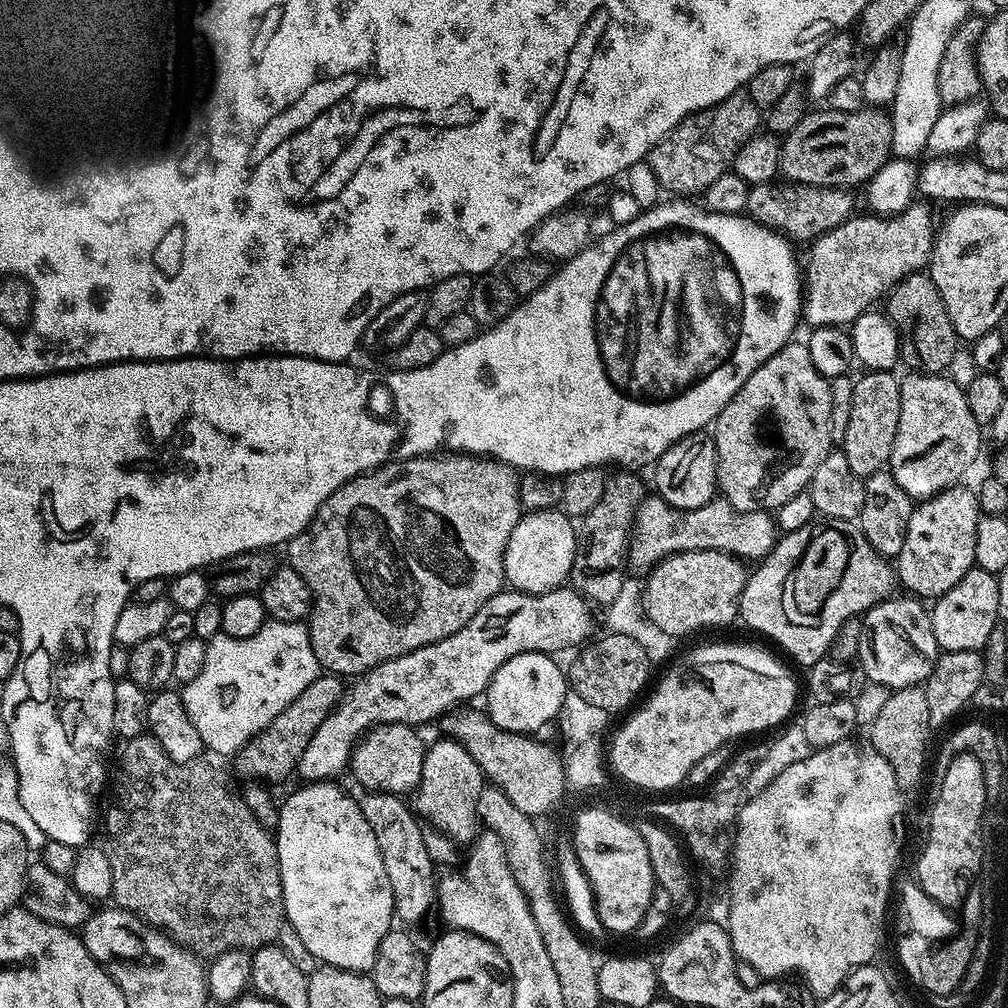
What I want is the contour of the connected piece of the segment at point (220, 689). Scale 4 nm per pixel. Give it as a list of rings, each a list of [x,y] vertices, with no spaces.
[[[273,619],[265,622],[262,630],[250,638],[230,638],[221,634],[207,641],[202,670],[198,670],[198,676],[182,688],[190,722],[204,724],[204,730],[210,724],[220,724],[218,732],[236,732],[236,724],[244,724],[244,716],[260,716],[260,708],[266,708],[266,723],[274,722],[274,718],[278,718],[278,714],[282,714],[282,710],[286,710],[286,706],[290,706],[290,702],[321,675],[320,663],[312,655],[311,646],[307,623],[285,626],[282,621]]]

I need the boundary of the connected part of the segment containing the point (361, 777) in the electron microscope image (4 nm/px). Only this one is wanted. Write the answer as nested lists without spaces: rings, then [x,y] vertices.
[[[377,724],[357,740],[355,748],[352,749],[350,772],[356,775],[357,782],[364,787],[364,790],[389,792],[392,796],[403,797],[404,792],[411,793],[419,785],[426,744],[425,741],[420,741],[420,736],[416,732],[419,731],[410,724]]]

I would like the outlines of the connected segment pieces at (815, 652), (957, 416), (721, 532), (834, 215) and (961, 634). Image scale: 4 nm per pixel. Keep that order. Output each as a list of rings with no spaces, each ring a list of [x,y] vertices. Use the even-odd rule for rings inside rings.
[[[868,552],[868,560],[872,560],[868,568],[860,568],[860,564],[856,564],[856,568],[848,568],[848,576],[844,576],[844,584],[840,584],[840,596],[832,596],[832,600],[828,600],[828,608],[824,608],[820,628],[788,628],[788,624],[784,624],[784,608],[780,608],[780,584],[784,584],[784,580],[780,580],[780,576],[757,576],[753,572],[751,574],[756,580],[749,575],[740,595],[739,619],[744,619],[754,631],[769,636],[774,643],[781,644],[798,663],[810,666],[829,655],[828,647],[835,642],[840,627],[851,616],[863,617],[875,604],[881,604],[893,595],[893,565],[877,552]],[[860,588],[864,588],[864,592],[880,592],[880,596],[844,596],[844,592],[860,592]]]
[[[915,370],[907,374],[908,377],[900,380],[898,428],[894,434],[894,446],[887,467],[898,482],[898,486],[902,486],[902,490],[906,490],[908,496],[927,498],[942,488],[953,487],[959,481],[956,479],[975,462],[976,455],[980,452],[982,425],[976,421],[974,414],[970,414],[970,406],[966,406],[964,389],[948,379],[947,375]]]
[[[648,494],[640,503],[640,509],[636,511],[636,523],[628,541],[626,560],[629,565],[633,564],[636,568],[651,570],[667,556],[673,556],[679,552],[718,550],[731,552],[733,556],[739,556],[745,562],[751,562],[751,560],[760,562],[775,546],[777,539],[777,523],[767,512],[743,512],[730,506],[730,502],[723,498],[713,498],[708,504],[697,508],[672,508],[659,494]]]
[[[774,180],[753,185],[749,189],[746,210],[760,224],[784,233],[791,239],[798,238],[808,242],[830,229],[837,228],[842,221],[853,215],[854,198],[849,192],[851,191],[846,188]]]
[[[975,566],[966,574],[962,574],[960,581],[950,586],[946,594],[935,597],[933,604],[936,605],[931,605],[930,615],[936,647],[946,652],[980,652],[986,646],[990,634],[1001,623],[998,614],[998,582],[995,575]]]

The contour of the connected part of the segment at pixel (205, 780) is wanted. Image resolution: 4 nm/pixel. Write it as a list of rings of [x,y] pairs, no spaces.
[[[150,734],[136,736],[132,740],[124,740],[124,749],[120,752],[120,761],[116,764],[116,785],[112,788],[112,809],[104,820],[104,828],[108,831],[106,851],[110,858],[110,870],[114,870],[111,899],[115,907],[124,908],[139,916],[145,925],[163,930],[177,943],[183,944],[189,952],[201,958],[211,958],[226,950],[246,948],[255,950],[263,944],[271,944],[278,940],[279,921],[285,918],[284,895],[282,894],[282,874],[278,862],[278,850],[273,833],[259,824],[251,810],[247,808],[243,795],[232,793],[232,784],[228,776],[216,764],[207,764],[204,758],[191,760],[185,764],[174,762],[162,746]]]

